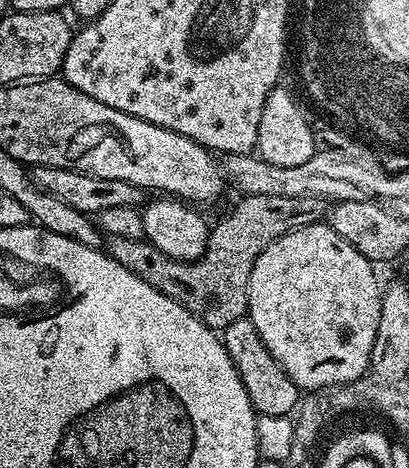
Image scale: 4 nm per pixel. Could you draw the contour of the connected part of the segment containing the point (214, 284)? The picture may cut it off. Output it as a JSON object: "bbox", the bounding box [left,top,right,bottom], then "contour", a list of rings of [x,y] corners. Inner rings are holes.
{"bbox":[104,195,327,332],"contour":[[[246,195],[238,200],[238,203],[217,224],[214,222],[210,226],[207,249],[197,259],[179,261],[167,257],[163,249],[155,249],[155,245],[151,245],[146,238],[132,239],[111,235],[104,240],[104,250],[112,259],[119,261],[123,269],[131,269],[131,273],[135,273],[139,281],[147,281],[151,289],[159,289],[159,293],[171,297],[171,301],[179,301],[179,305],[186,307],[195,317],[199,317],[199,321],[203,321],[214,331],[224,332],[225,327],[231,325],[231,321],[239,321],[248,316],[251,269],[255,269],[255,261],[259,261],[259,253],[263,253],[263,249],[267,249],[271,241],[279,241],[279,237],[300,227],[322,222],[327,215],[326,200],[320,199],[318,195],[304,195],[303,197]]]}

